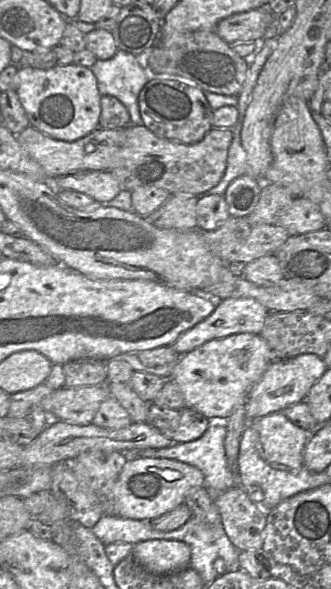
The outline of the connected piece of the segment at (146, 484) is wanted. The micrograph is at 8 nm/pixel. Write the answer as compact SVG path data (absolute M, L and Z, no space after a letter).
M141 455L129 458L113 488L115 516L151 521L185 503L187 497L201 487L205 487L205 481L197 467L169 458L142 457Z

